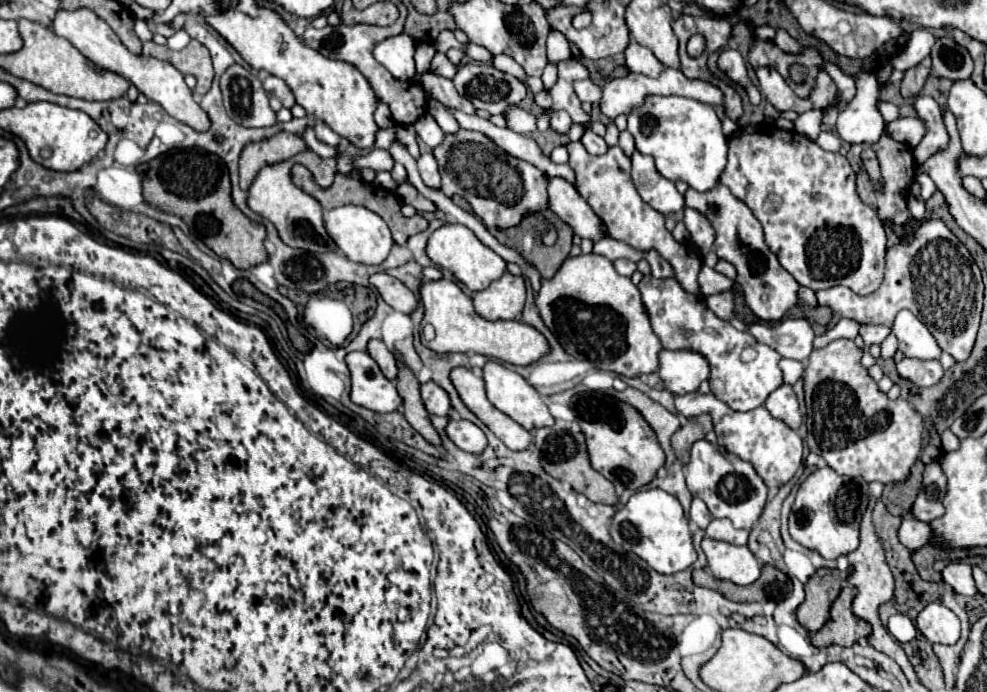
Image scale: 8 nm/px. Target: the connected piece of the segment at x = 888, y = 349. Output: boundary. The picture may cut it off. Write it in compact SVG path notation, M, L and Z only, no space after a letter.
M889 334L885 338L885 342L881 342L881 358L887 360L887 358L893 358L893 354L897 352L897 338L893 334Z

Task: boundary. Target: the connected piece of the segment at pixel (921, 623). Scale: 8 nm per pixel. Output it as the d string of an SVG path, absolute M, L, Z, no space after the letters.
M941 602L927 604L917 614L915 626L933 644L955 644L959 640L959 618Z

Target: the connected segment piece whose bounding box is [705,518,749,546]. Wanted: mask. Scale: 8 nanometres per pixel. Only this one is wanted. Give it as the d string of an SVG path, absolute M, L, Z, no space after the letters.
M721 518L721 520L713 520L707 526L705 534L709 538L713 538L713 540L721 540L721 542L729 542L729 544L737 544L739 546L739 544L747 544L749 530L737 530L737 528L733 528L733 524L729 520Z

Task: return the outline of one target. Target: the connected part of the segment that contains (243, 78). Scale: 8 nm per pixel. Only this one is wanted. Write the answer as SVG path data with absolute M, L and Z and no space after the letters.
M229 66L219 78L219 86L227 116L237 124L247 128L263 128L277 122L261 82L243 66Z

